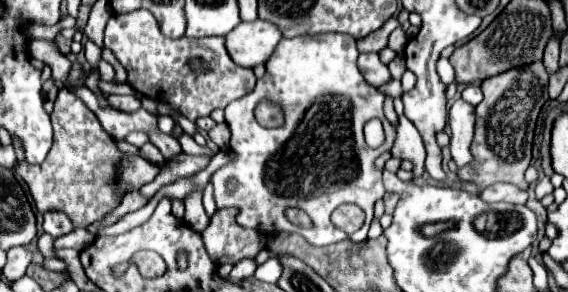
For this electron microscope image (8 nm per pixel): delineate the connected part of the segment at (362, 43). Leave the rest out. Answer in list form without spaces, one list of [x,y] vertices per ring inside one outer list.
[[[392,17],[392,19],[386,21],[376,33],[370,33],[368,37],[360,39],[360,41],[358,41],[358,51],[360,51],[360,53],[368,53],[368,51],[376,51],[376,53],[378,53],[380,49],[386,47],[386,43],[388,43],[388,35],[390,35],[398,25],[400,25],[398,19]]]

